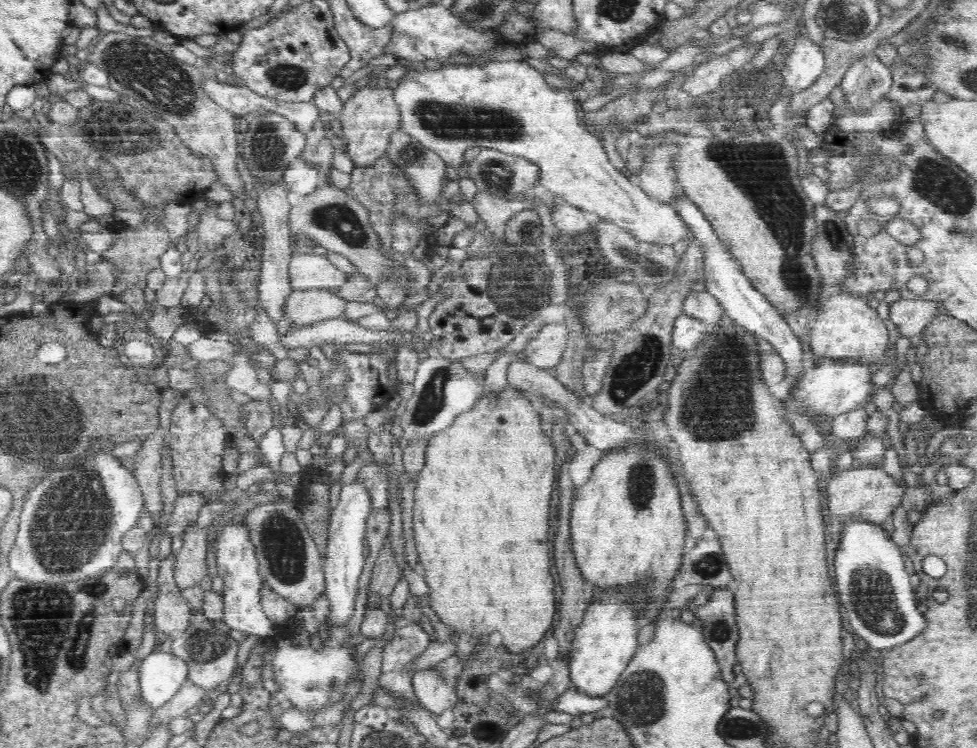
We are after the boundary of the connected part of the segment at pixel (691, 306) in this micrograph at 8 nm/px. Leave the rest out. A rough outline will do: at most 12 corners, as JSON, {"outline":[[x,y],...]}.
{"outline":[[693,291],[684,314],[708,327],[725,319],[721,304],[708,291]]}

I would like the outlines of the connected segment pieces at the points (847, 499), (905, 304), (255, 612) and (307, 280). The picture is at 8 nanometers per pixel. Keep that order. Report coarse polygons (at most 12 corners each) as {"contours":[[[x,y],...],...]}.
{"contours":[[[874,465],[830,476],[826,510],[881,524],[903,488]],[[900,298],[889,304],[902,339],[920,335],[942,307]],[[248,526],[216,540],[221,632],[267,638],[259,561]],[[293,254],[293,291],[342,286],[350,275],[324,255]]]}

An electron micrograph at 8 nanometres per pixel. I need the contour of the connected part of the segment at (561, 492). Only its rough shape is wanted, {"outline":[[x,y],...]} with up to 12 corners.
{"outline":[[570,459],[558,474],[553,542],[562,586],[556,657],[568,658],[588,600],[570,534],[576,487]]}

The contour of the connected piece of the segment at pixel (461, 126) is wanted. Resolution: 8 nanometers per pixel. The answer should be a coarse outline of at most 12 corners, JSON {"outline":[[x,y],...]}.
{"outline":[[444,64],[393,90],[401,130],[535,162],[568,205],[673,245],[690,226],[608,161],[528,64]]}

